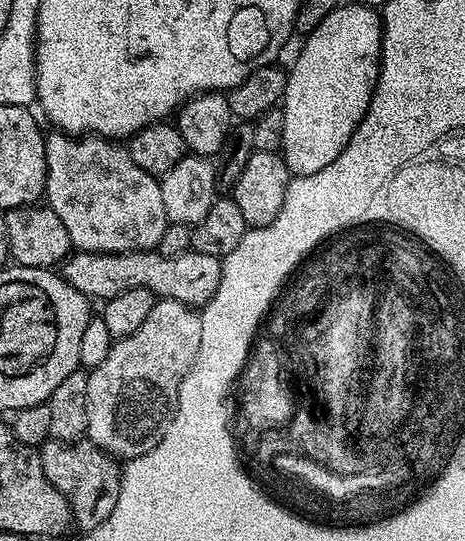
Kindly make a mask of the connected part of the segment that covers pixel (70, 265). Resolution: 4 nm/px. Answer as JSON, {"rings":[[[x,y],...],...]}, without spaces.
{"rings":[[[134,251],[133,253],[82,253],[73,252],[63,262],[62,275],[78,291],[103,303],[122,295],[122,291],[145,289],[157,299],[171,299],[193,307],[203,307],[218,291],[221,258],[191,251],[167,257],[158,251]]]}

